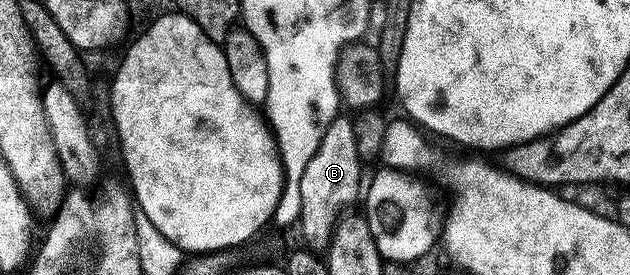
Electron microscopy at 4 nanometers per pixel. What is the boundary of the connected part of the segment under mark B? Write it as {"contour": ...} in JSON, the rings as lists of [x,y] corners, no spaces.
{"contour":[[[345,114],[336,116],[331,122],[331,126],[327,126],[327,130],[323,134],[323,142],[319,142],[319,150],[315,150],[315,154],[311,154],[311,162],[307,162],[307,170],[303,170],[303,178],[299,184],[299,194],[301,195],[299,229],[301,228],[301,236],[309,243],[306,245],[310,249],[328,249],[329,239],[333,235],[333,225],[343,210],[341,204],[355,199],[356,196],[358,199],[359,193],[362,191],[361,168],[363,168],[363,162],[359,158],[359,146],[355,146],[355,128],[356,123],[352,119],[348,120]]]}

